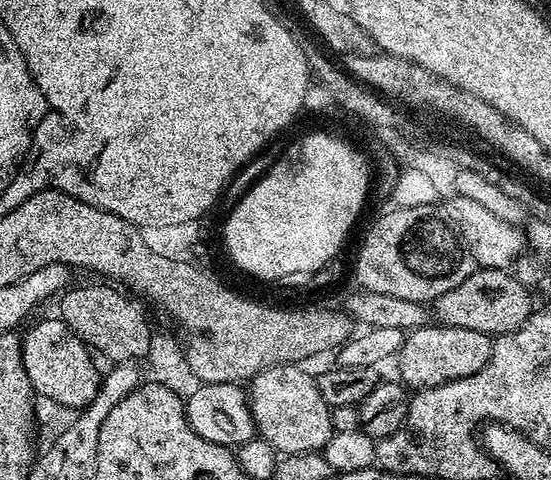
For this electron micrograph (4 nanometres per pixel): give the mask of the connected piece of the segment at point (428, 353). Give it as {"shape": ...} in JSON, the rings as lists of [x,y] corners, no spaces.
{"shape":[[[431,323],[422,329],[412,329],[405,334],[402,349],[396,356],[397,376],[401,384],[411,390],[431,389],[468,375],[476,375],[492,355],[494,342],[491,334],[468,331],[468,327],[452,327],[441,323]]]}

